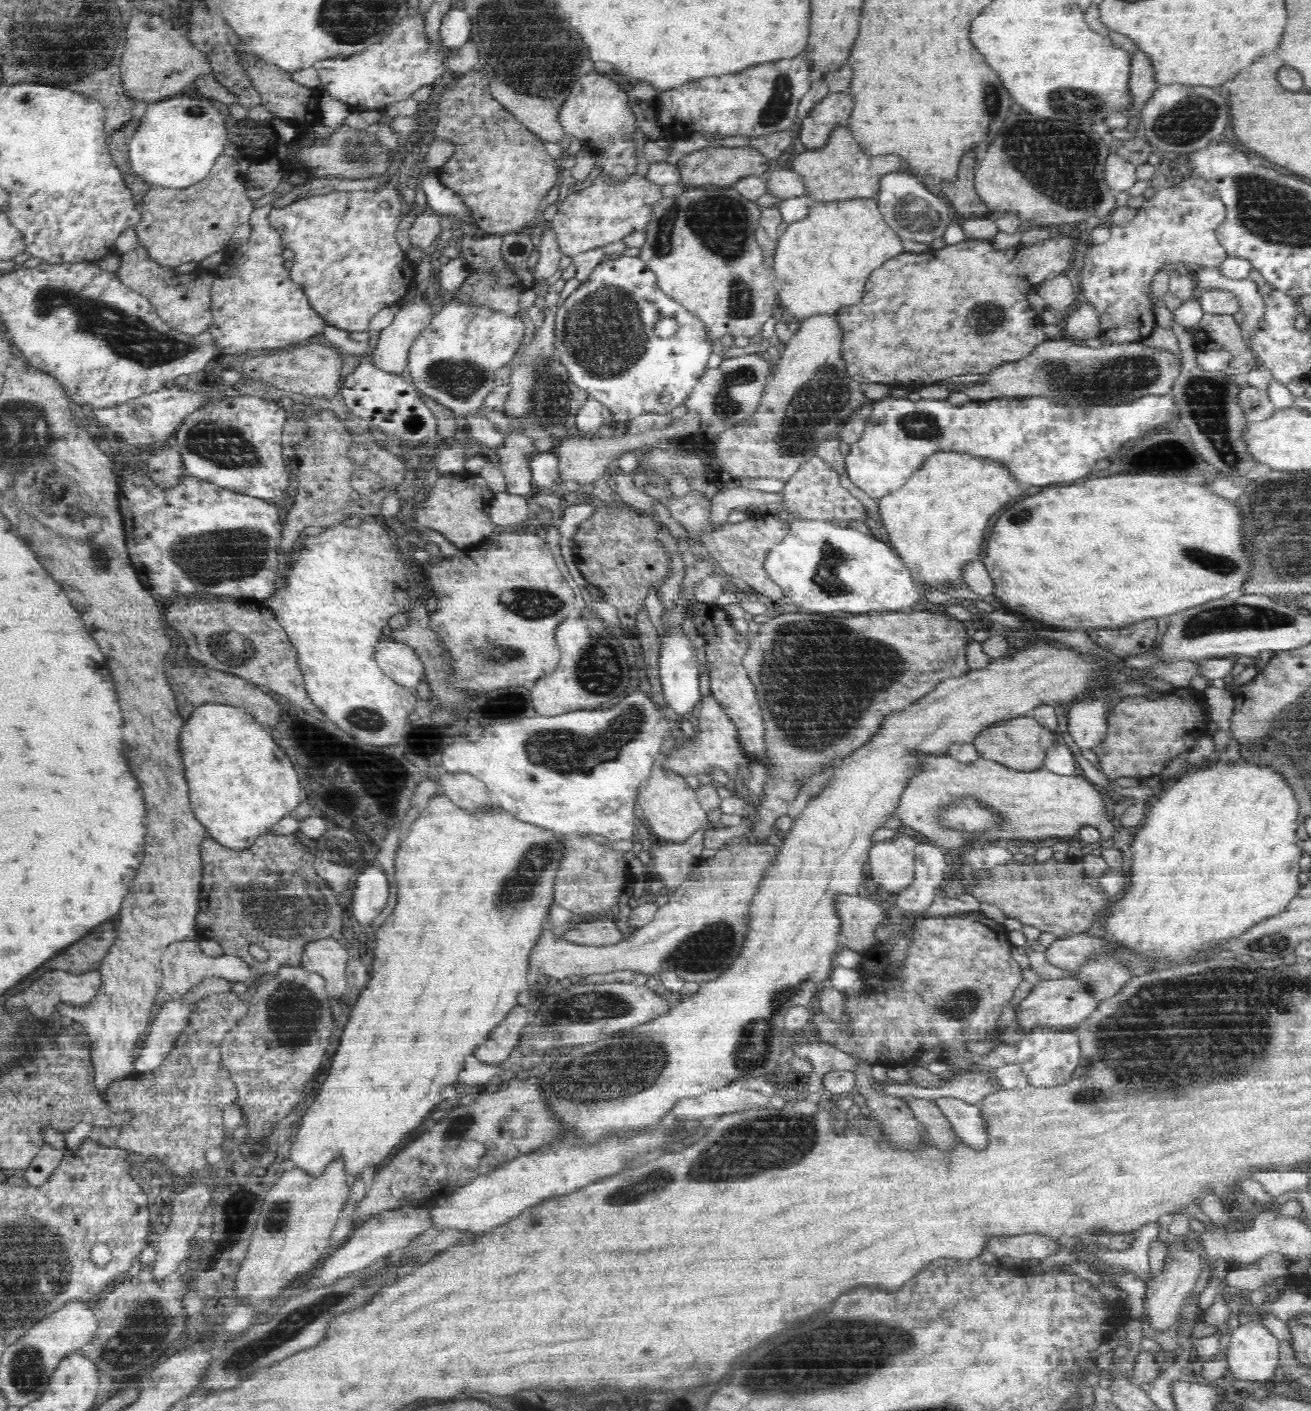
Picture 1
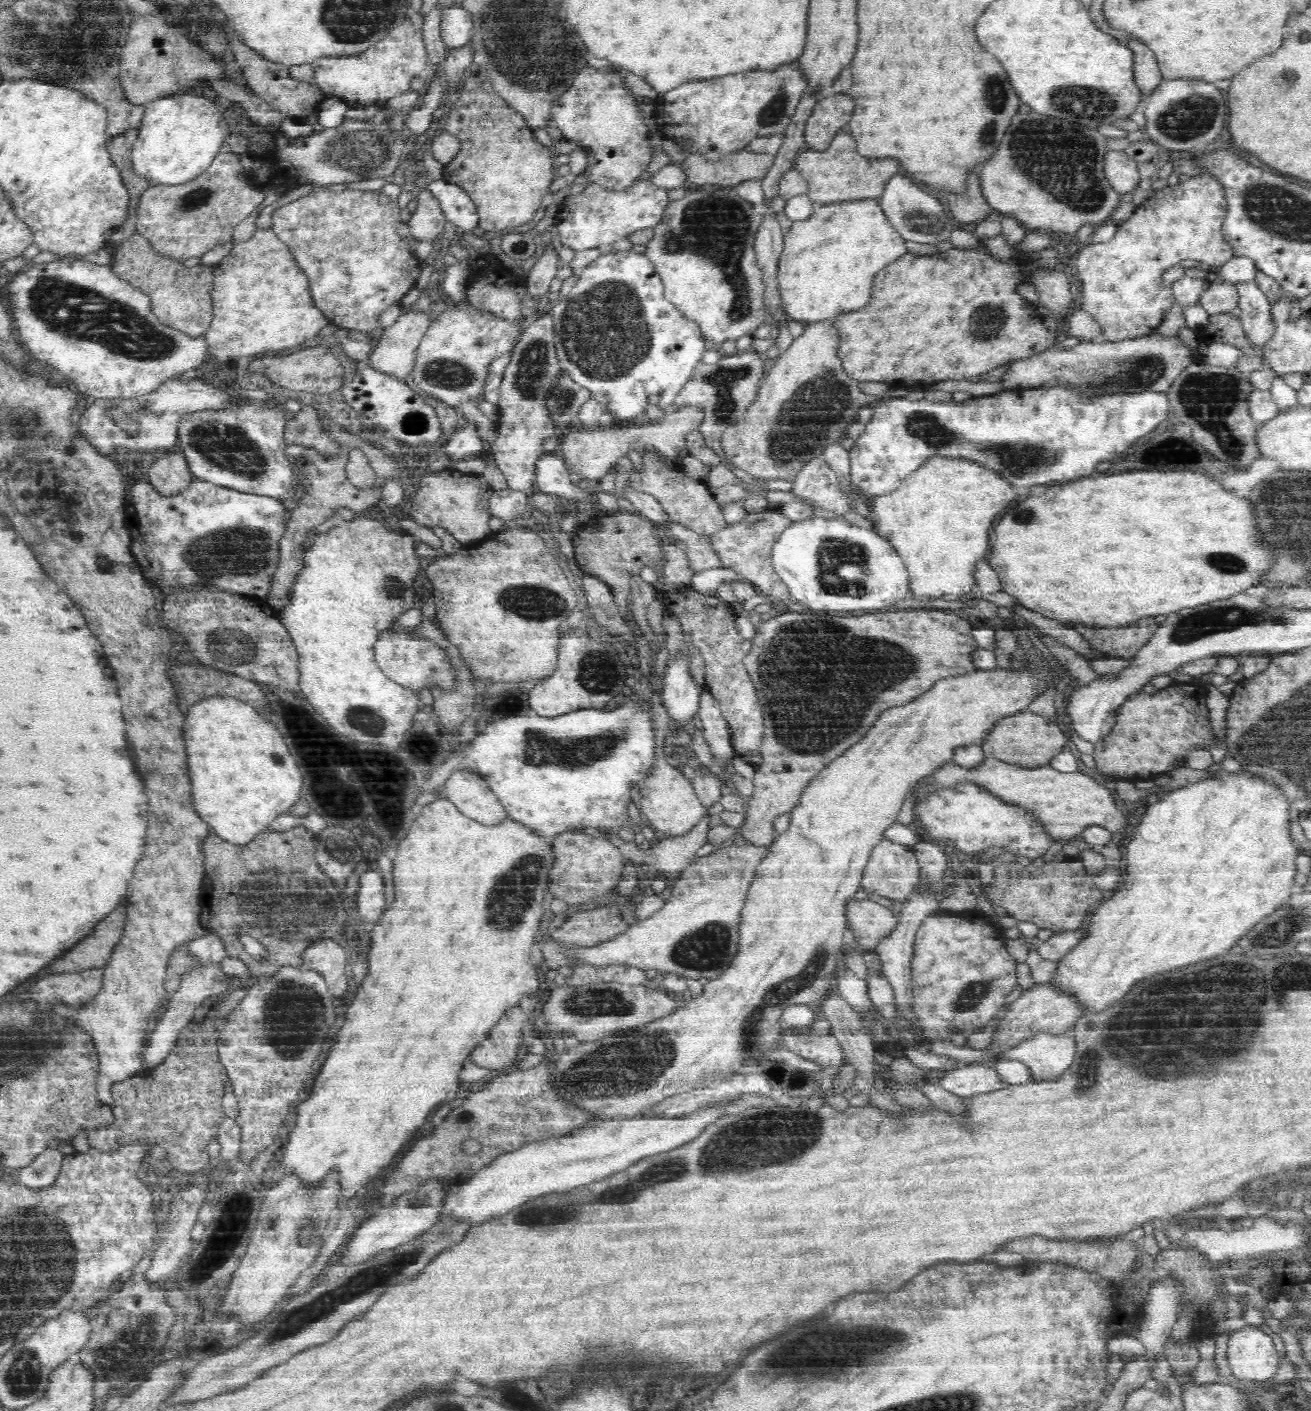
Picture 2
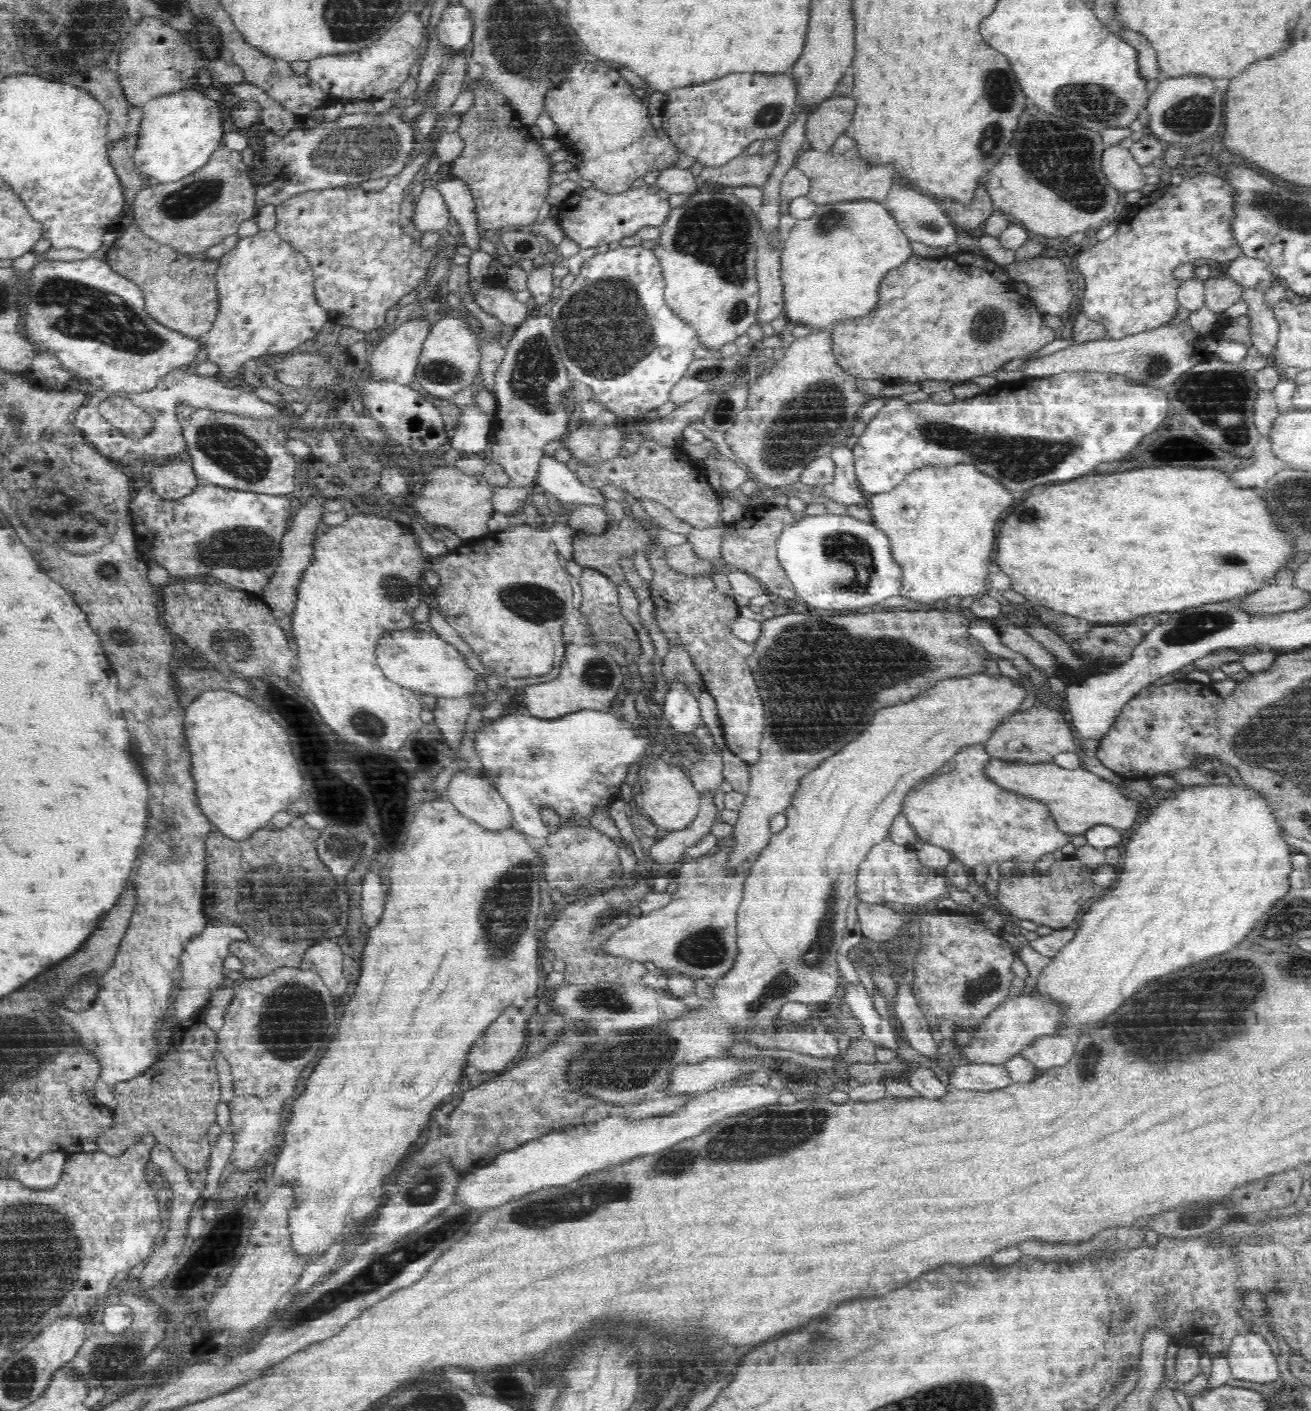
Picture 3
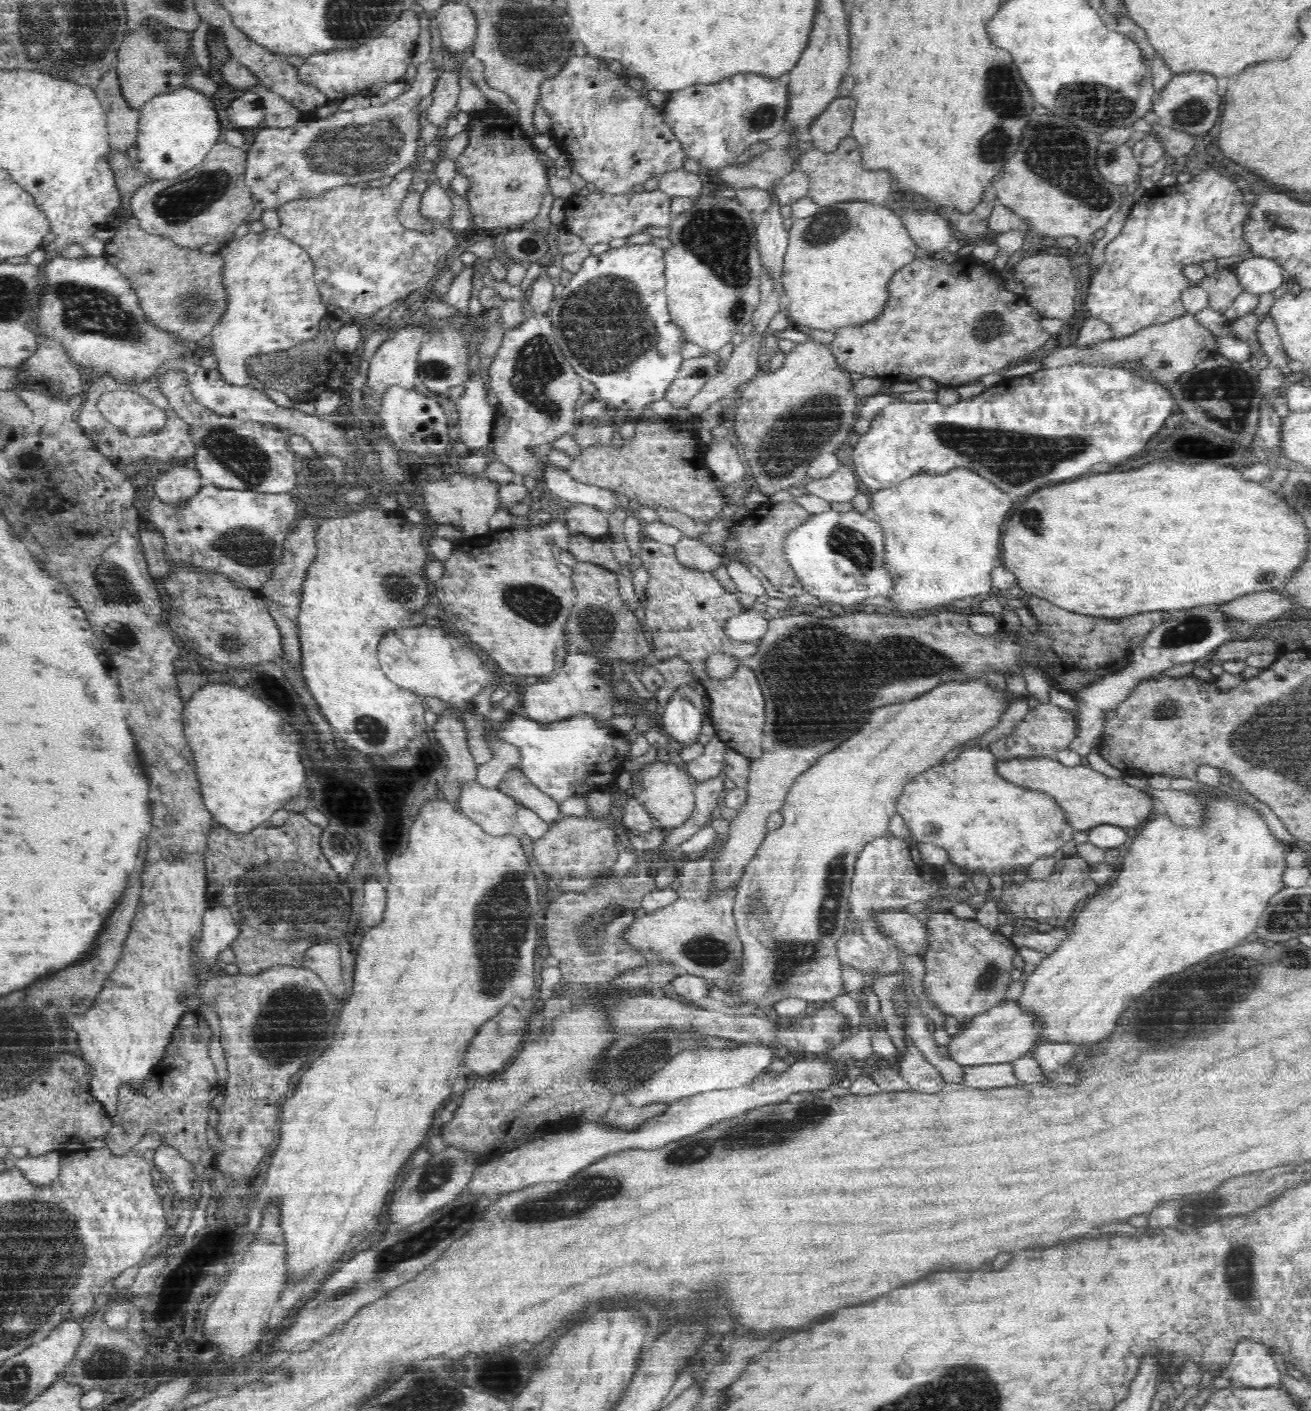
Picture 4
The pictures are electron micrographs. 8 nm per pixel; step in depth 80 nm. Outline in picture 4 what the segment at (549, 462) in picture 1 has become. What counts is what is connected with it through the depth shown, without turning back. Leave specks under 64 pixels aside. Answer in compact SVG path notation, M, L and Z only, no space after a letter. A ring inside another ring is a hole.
M546 457L542 458L542 461L547 464L547 468L543 471L545 482L551 492L559 498L570 501L572 504L580 503L596 507L606 514L622 508L615 490L600 488L594 484L578 483L570 479L568 475L554 472L548 465Z

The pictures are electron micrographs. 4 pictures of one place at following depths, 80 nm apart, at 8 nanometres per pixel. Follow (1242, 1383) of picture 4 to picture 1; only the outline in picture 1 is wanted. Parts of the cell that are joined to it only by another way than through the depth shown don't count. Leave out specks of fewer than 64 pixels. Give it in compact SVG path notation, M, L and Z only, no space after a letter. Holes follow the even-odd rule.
M1235 1324L1225 1357L1228 1373L1238 1380L1266 1382L1278 1370L1279 1340L1262 1324Z

